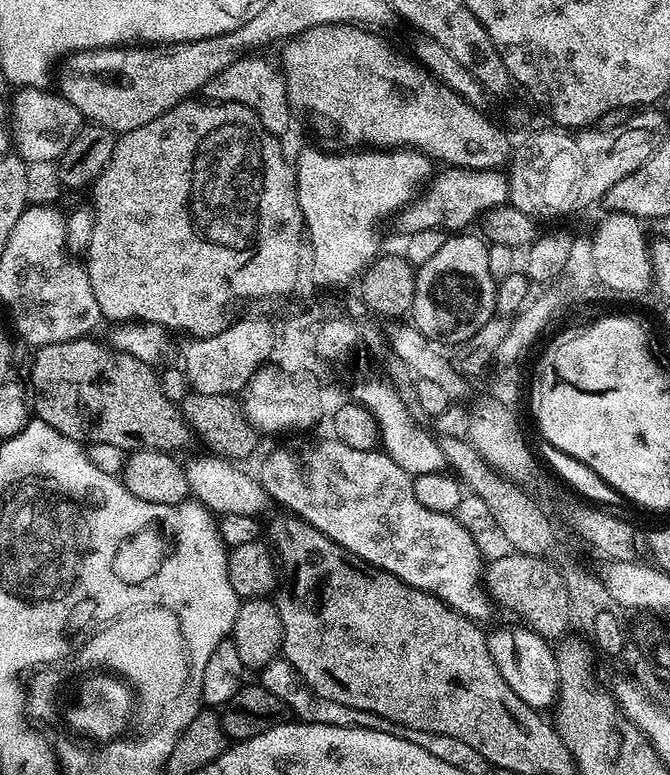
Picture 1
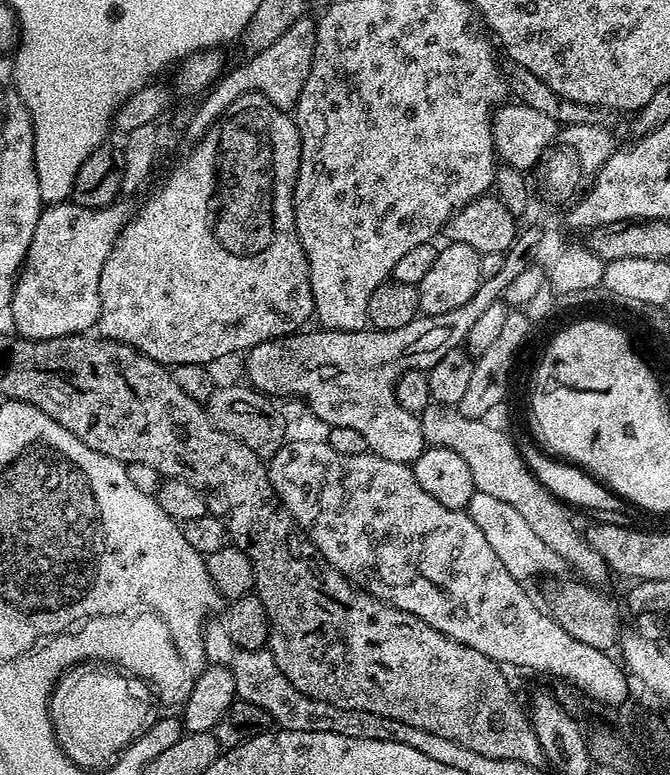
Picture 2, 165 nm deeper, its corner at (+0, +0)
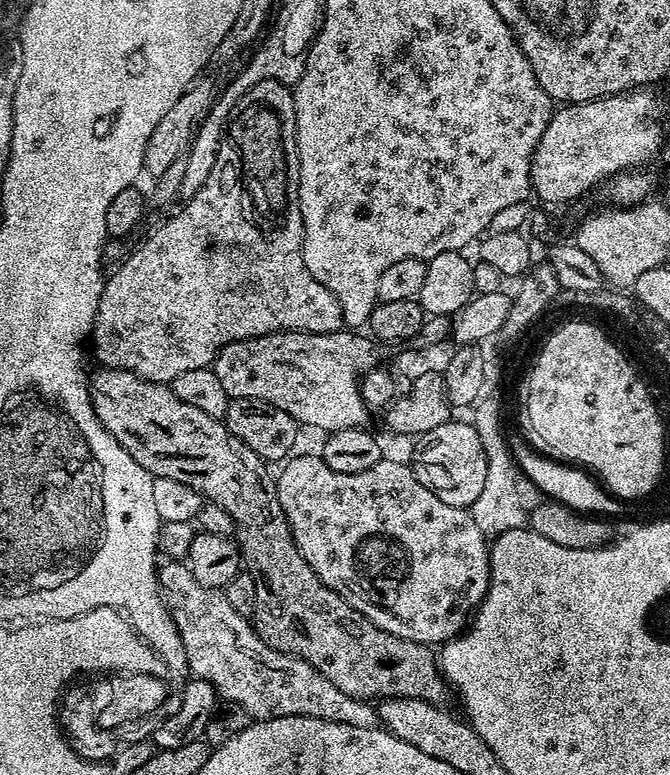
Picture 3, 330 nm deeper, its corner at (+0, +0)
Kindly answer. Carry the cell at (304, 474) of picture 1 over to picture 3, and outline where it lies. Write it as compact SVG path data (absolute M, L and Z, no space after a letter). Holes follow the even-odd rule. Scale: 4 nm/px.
M293 455L283 465L285 468L281 470L280 476L278 472L275 477L276 493L278 502L288 519L294 542L302 558L306 558L310 570L314 570L314 574L322 578L327 588L334 590L346 602L350 602L350 606L354 606L354 610L358 610L358 614L362 614L364 619L378 626L378 630L386 630L386 634L394 634L398 638L406 638L410 642L429 646L443 646L455 636L459 636L468 627L474 615L474 609L484 601L490 582L490 562L488 561L490 544L484 532L478 530L471 511L467 508L449 506L448 503L442 502L442 498L438 498L438 494L434 494L434 490L426 490L426 486L418 482L418 478L405 461L403 464L400 460L382 458L377 464L370 466L370 470L362 470L362 474L338 474L338 470L330 470L330 466L326 466L326 462L320 459L319 455L295 456Z

